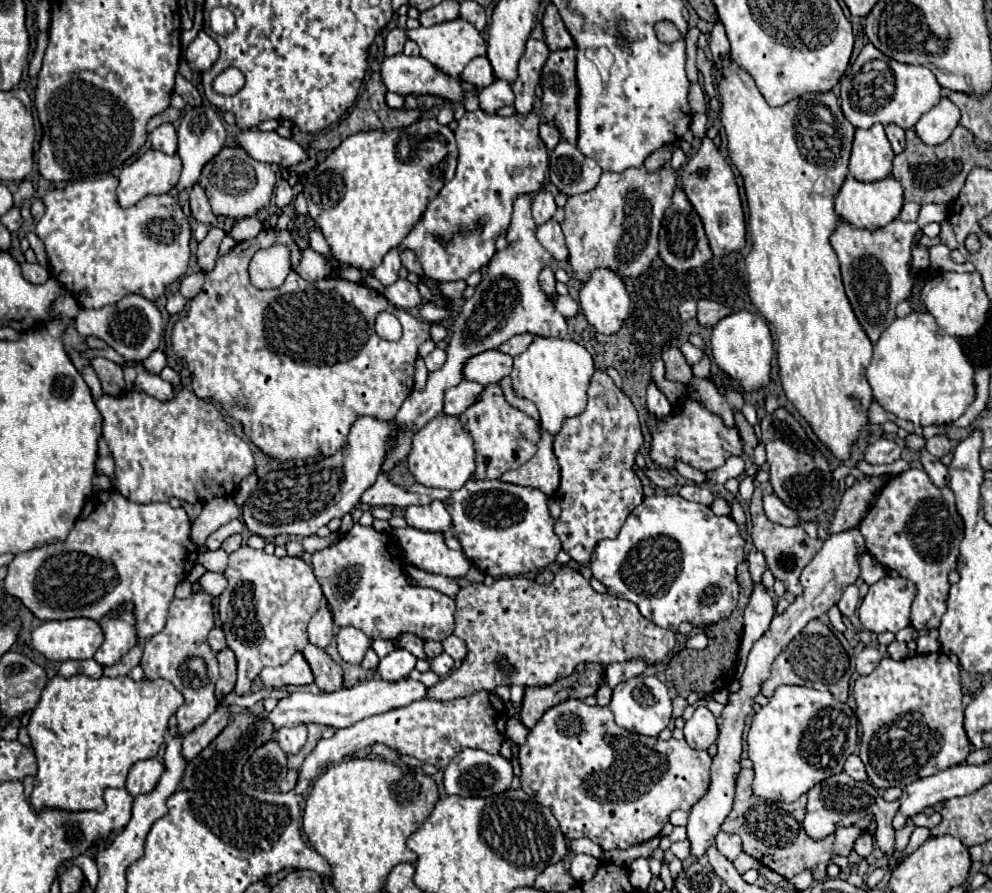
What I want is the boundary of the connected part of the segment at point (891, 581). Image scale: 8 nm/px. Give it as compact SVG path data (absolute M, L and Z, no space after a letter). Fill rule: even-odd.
M884 576L870 586L858 612L866 630L898 632L910 624L910 604L916 596L916 586L902 576Z

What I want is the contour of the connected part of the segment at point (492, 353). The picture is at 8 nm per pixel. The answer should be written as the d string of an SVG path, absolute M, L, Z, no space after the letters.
M486 350L474 354L466 360L462 368L464 380L478 382L478 384L492 384L500 382L504 376L512 372L512 356L504 356L498 350Z

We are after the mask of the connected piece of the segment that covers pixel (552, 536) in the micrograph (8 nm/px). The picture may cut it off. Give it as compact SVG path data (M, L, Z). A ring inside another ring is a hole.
M406 432L398 440L398 448L386 456L378 480L362 494L362 502L368 506L398 506L408 508L412 504L430 504L434 500L444 502L456 528L466 558L484 574L494 578L536 574L552 564L560 552L560 538L554 532L554 520L548 512L548 496L536 488L506 484L502 480L468 480L460 490L436 490L422 484L412 488L400 488L388 480L387 471L397 461L407 457L412 448L412 432Z

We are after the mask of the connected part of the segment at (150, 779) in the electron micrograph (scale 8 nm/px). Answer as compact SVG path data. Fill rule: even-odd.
M146 758L146 760L136 762L130 768L130 774L126 780L128 792L132 792L132 796L150 792L156 786L156 780L160 780L162 770L164 770L164 766L158 758Z

